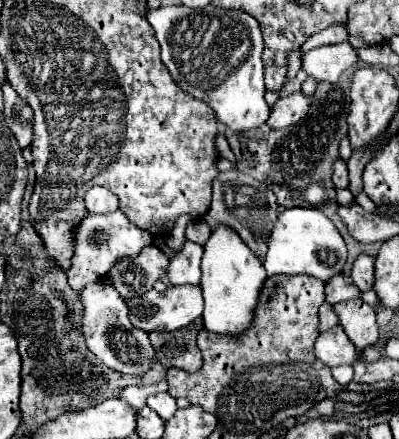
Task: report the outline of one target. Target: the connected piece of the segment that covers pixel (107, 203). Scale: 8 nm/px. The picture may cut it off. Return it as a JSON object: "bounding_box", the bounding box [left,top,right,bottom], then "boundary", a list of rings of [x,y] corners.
{"bounding_box":[84,187,118,213],"boundary":[[[92,187],[84,195],[84,205],[90,213],[112,213],[118,209],[118,199],[106,187]]]}

